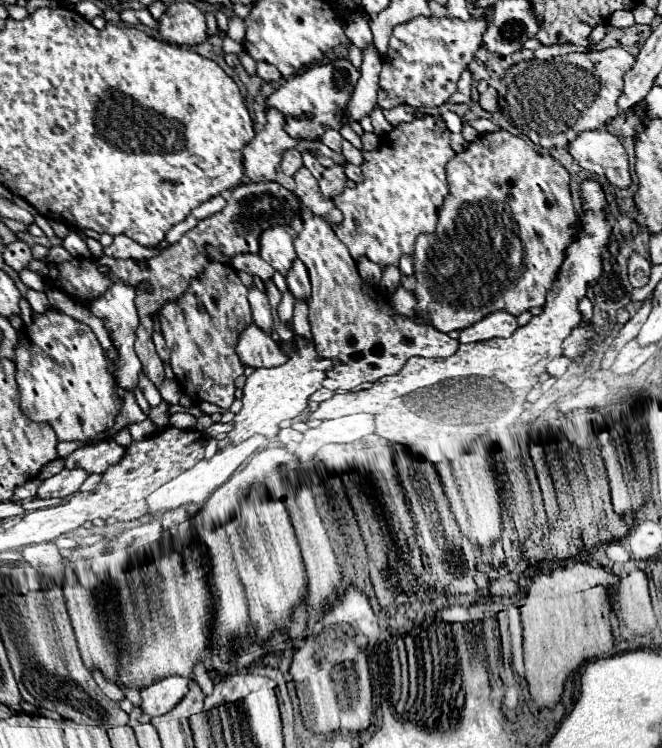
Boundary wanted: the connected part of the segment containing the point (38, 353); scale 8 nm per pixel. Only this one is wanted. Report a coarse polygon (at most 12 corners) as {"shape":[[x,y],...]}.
{"shape":[[34,314],[14,348],[20,408],[60,442],[122,410],[92,328]]}

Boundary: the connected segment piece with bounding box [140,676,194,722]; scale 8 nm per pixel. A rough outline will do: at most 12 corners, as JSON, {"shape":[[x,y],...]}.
{"shape":[[168,676],[144,688],[140,722],[172,710],[194,680]]}

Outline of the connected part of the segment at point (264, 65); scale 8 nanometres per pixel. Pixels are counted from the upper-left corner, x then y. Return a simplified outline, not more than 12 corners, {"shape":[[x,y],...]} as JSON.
{"shape":[[258,62],[264,82],[278,82],[282,74],[268,62]]}

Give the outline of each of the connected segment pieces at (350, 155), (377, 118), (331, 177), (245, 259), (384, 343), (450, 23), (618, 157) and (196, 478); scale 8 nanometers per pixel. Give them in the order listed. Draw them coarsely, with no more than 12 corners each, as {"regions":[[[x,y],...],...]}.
{"regions":[[[348,140],[342,142],[346,162],[362,164],[362,152]],[[378,108],[370,114],[376,134],[388,134],[392,124],[386,122]],[[342,164],[320,180],[322,196],[334,198],[346,188]],[[238,254],[232,258],[236,270],[270,280],[274,268],[260,254]],[[308,214],[294,246],[312,282],[324,388],[368,389],[412,356],[456,352],[394,314]],[[414,18],[392,30],[378,108],[448,102],[482,46],[470,20]],[[582,132],[568,152],[584,170],[630,186],[628,156],[616,134]],[[252,436],[202,458],[148,496],[148,516],[202,504],[268,440]]]}

